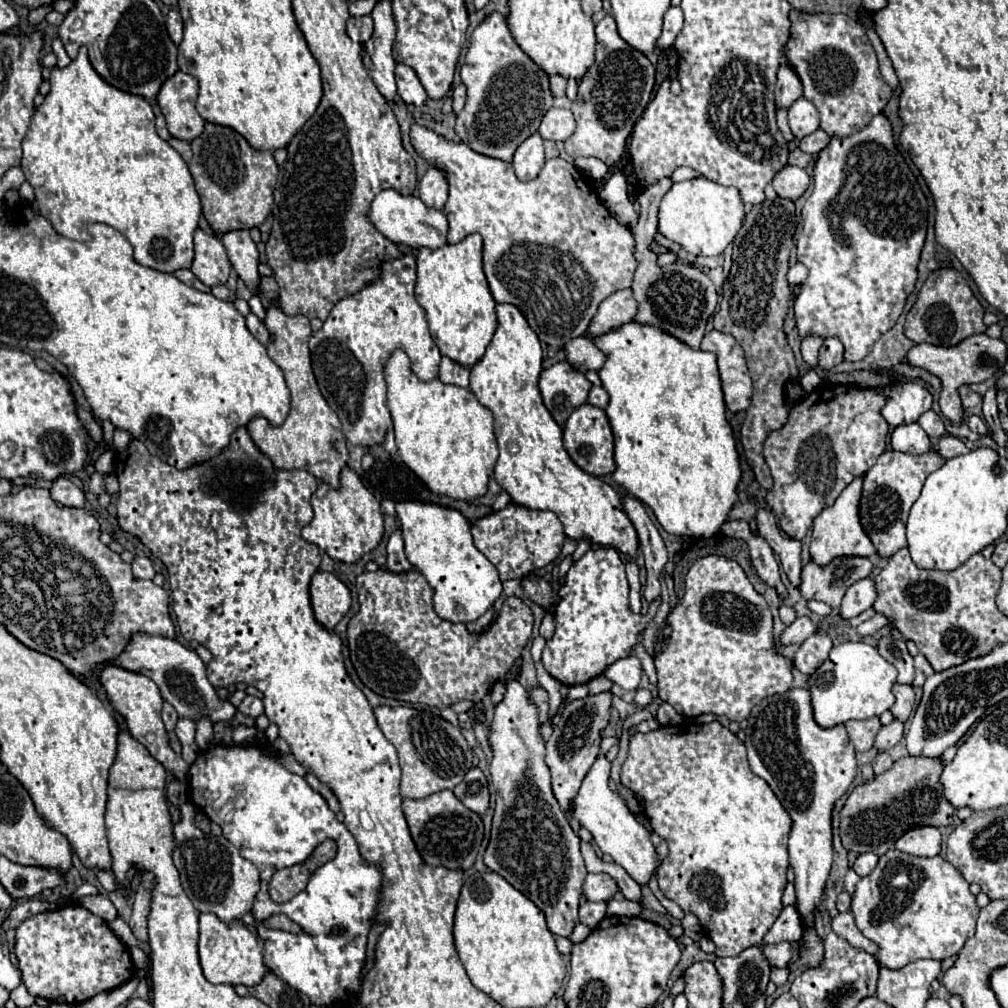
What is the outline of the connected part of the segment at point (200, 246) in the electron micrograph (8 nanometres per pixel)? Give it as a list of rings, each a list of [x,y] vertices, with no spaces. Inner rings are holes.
[[[205,230],[195,232],[195,260],[191,272],[205,284],[205,286],[219,286],[225,284],[231,272],[231,262],[227,258],[227,250],[223,242],[207,234]]]

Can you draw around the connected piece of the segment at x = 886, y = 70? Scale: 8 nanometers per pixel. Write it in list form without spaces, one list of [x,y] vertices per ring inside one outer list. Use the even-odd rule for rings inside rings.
[[[868,29],[866,34],[869,40],[871,40],[871,44],[873,44],[874,50],[877,54],[881,76],[883,76],[885,83],[891,86],[894,93],[899,85],[899,81],[886,50],[874,29]]]

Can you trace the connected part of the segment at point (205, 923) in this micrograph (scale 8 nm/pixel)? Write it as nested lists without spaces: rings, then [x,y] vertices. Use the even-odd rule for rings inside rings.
[[[201,914],[199,918],[199,960],[211,984],[257,986],[267,972],[263,964],[263,942],[243,922],[225,924],[215,914]]]

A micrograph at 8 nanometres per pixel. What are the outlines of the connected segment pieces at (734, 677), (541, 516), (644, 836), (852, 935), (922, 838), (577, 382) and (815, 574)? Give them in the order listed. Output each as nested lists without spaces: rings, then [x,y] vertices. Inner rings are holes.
[[[705,556],[697,560],[687,572],[685,596],[669,612],[665,624],[671,628],[671,634],[665,636],[665,648],[653,656],[657,668],[657,692],[663,702],[671,704],[683,716],[711,712],[727,716],[733,722],[743,722],[755,704],[767,696],[787,692],[793,682],[791,660],[775,650],[771,610],[765,598],[753,590],[741,566],[733,560],[723,556]]]
[[[511,502],[499,512],[491,512],[471,524],[473,544],[497,568],[501,580],[521,578],[533,570],[551,564],[565,542],[563,526],[555,512],[539,512]]]
[[[605,756],[597,758],[581,784],[577,798],[573,800],[573,816],[581,822],[581,826],[585,826],[593,834],[593,842],[601,848],[603,854],[609,854],[613,862],[623,866],[625,872],[635,882],[649,884],[651,876],[655,876],[661,866],[659,854],[651,842],[651,832],[635,820],[623,798],[609,790],[607,786],[609,772],[611,772],[611,762]]]
[[[851,912],[837,914],[837,916],[833,918],[833,924],[831,924],[831,926],[833,926],[833,932],[839,934],[841,938],[845,938],[851,946],[857,946],[859,950],[865,950],[865,952],[869,952],[869,954],[875,954],[875,952],[877,952],[877,946],[875,946],[871,940],[867,940],[867,938],[857,930]]]
[[[931,826],[913,828],[895,842],[895,848],[911,856],[931,858],[941,852],[941,834],[937,828],[931,828]]]
[[[561,360],[541,372],[539,390],[555,422],[563,426],[569,414],[577,406],[585,404],[591,382],[585,378],[585,374],[579,374],[575,366],[567,366],[567,360]]]
[[[839,556],[827,566],[819,566],[817,562],[809,560],[801,574],[803,584],[799,592],[807,600],[821,600],[833,608],[839,608],[847,588],[863,578],[869,578],[871,572],[871,560],[861,556]]]

